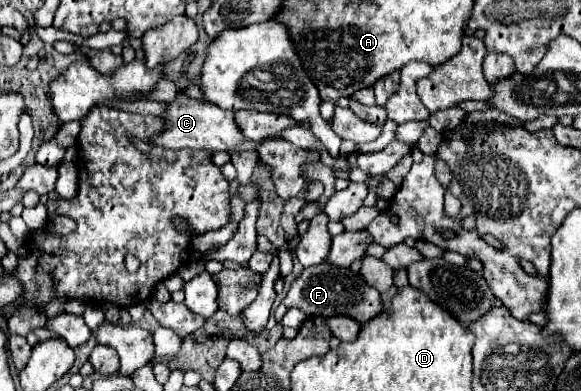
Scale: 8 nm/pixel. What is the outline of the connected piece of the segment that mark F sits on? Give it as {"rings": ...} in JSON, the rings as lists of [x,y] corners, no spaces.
{"rings":[[[317,264],[313,268],[305,268],[305,272],[293,282],[285,300],[275,308],[275,320],[281,322],[283,314],[289,308],[301,308],[307,316],[351,316],[357,322],[367,322],[383,310],[381,294],[367,286],[359,274],[351,274],[347,268],[333,268],[329,264]]]}

